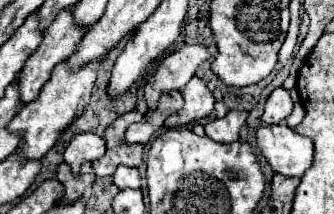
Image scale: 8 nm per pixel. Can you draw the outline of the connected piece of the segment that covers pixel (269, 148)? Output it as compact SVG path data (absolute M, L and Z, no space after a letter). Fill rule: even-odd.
M285 122L277 126L259 126L257 146L269 166L283 176L301 178L313 164L313 142L291 130Z

